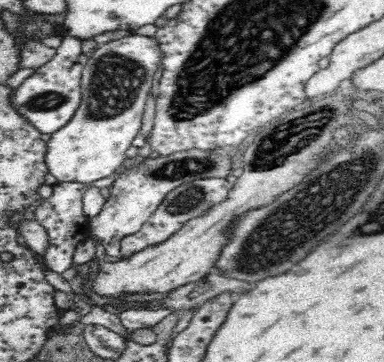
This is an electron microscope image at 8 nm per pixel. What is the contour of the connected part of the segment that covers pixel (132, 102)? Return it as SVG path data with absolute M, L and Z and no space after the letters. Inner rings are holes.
M135 33L117 40L111 40L109 42L99 44L92 50L92 52L88 54L87 62L83 64L83 74L81 79L81 104L76 110L76 113L72 116L72 119L68 121L63 128L60 128L58 131L55 131L53 134L51 134L51 138L47 141L48 153L46 156L46 165L48 166L49 173L54 176L58 182L78 182L90 185L92 182L99 179L114 177L116 169L127 164L126 149L132 145L134 137L138 135L138 131L140 131L140 127L142 127L142 115L144 115L144 105L146 105L148 93L152 91L152 87L154 87L154 84L156 84L154 83L154 79L156 79L156 76L160 76L160 71L162 71L162 56L163 55L159 43L156 41L155 37L152 38Z

